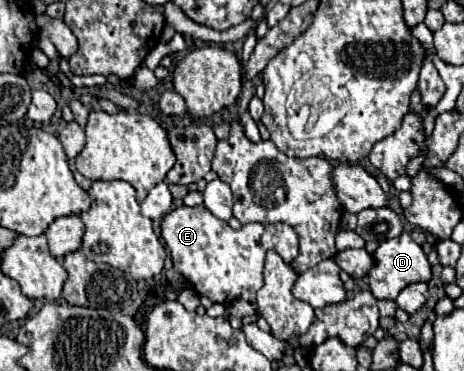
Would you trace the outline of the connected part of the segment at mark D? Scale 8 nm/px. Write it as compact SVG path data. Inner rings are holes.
M401 233L399 237L379 245L379 249L375 251L375 261L377 265L369 271L369 287L377 299L395 299L407 285L419 281L427 283L431 279L431 263L425 251L409 237L409 233Z

